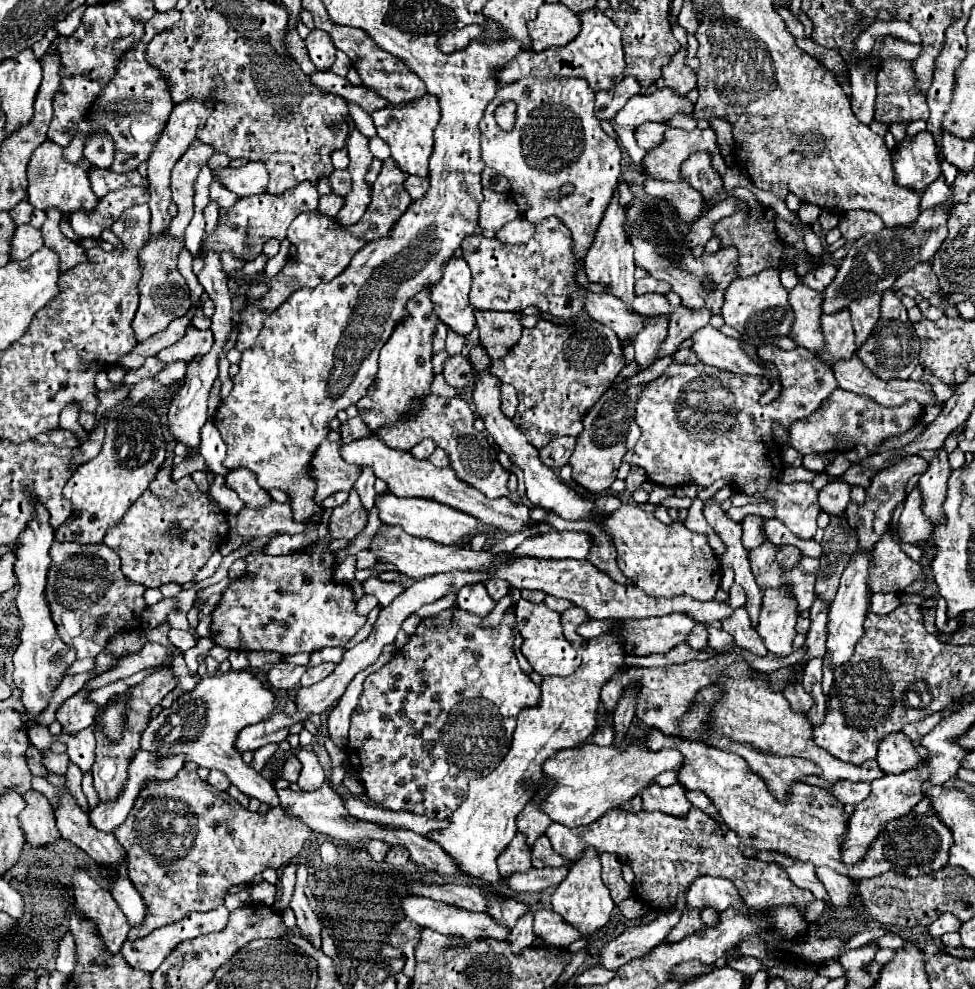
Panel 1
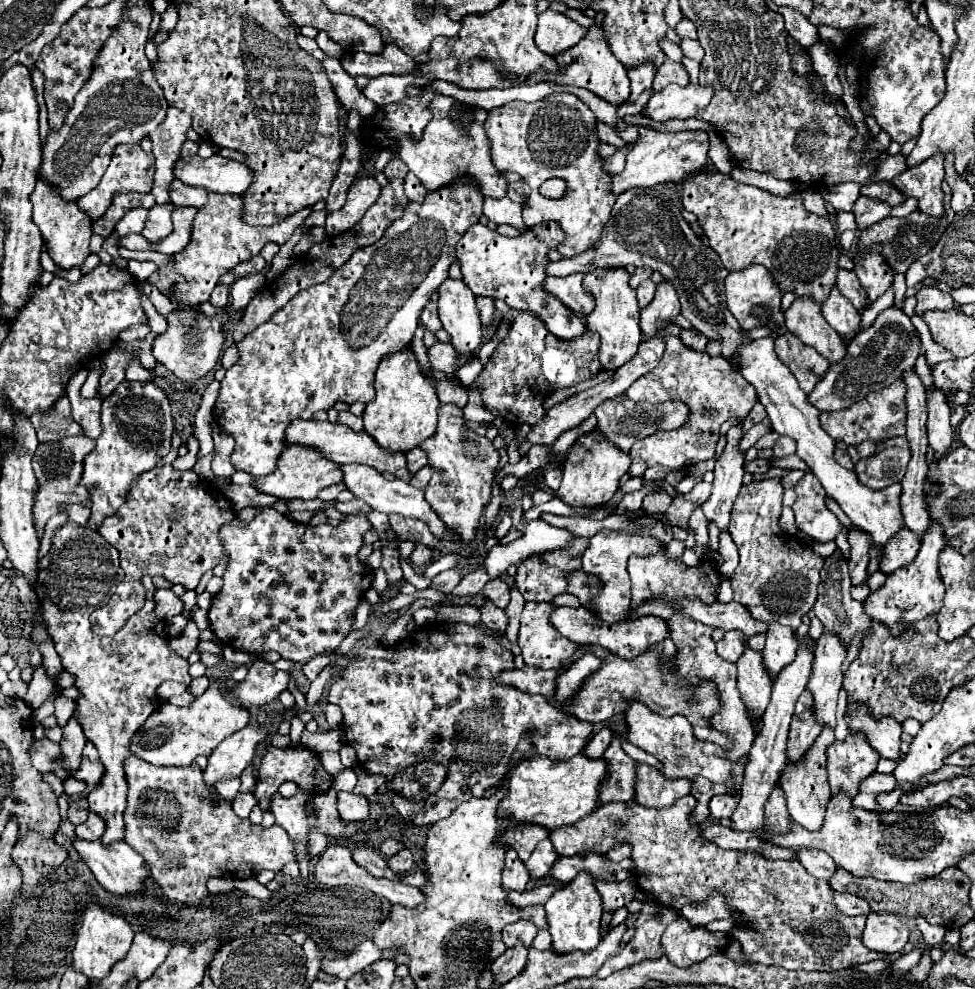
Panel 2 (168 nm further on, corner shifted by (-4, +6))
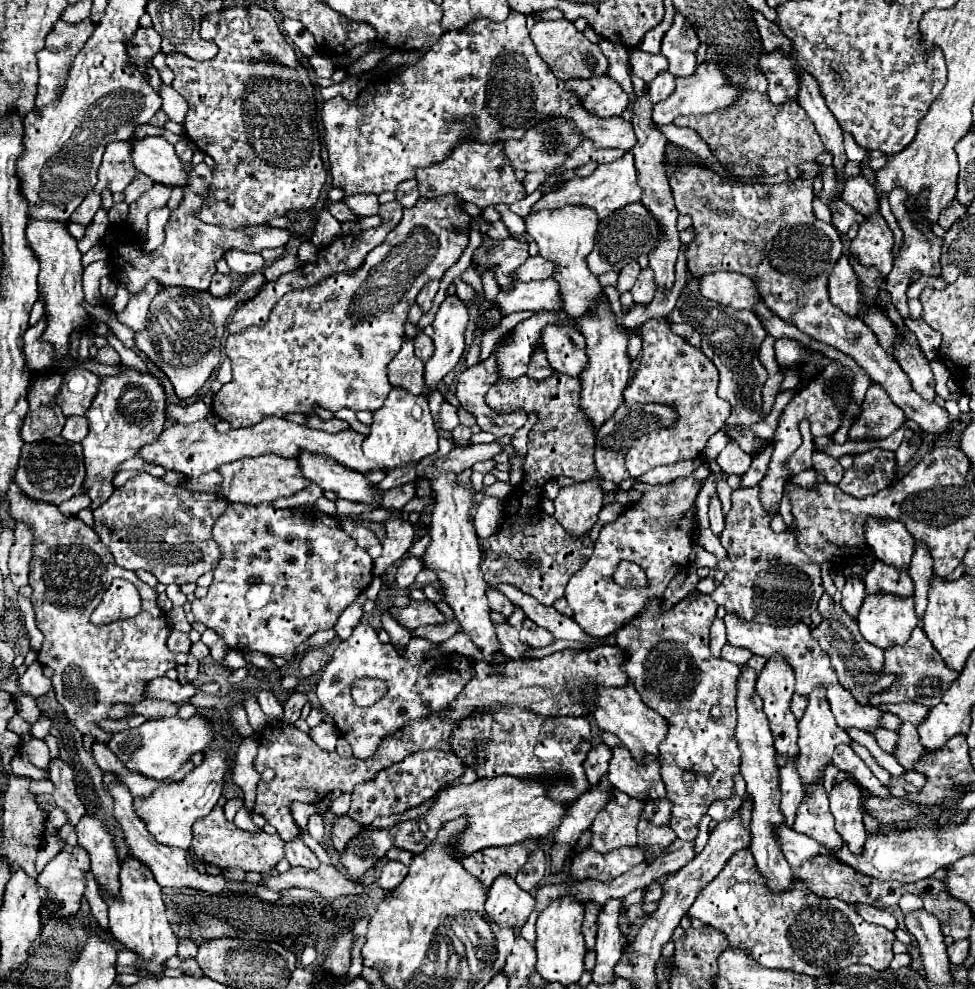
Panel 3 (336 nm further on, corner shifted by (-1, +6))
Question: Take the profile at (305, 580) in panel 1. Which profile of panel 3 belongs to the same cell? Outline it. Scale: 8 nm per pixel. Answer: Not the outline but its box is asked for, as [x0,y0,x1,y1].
[194,503,372,661]

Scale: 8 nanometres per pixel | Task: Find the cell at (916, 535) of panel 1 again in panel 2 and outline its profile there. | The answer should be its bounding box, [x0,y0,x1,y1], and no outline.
[879,525,921,575]

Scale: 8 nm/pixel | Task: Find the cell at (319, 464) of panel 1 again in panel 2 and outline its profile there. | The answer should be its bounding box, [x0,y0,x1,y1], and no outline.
[255,445,343,499]

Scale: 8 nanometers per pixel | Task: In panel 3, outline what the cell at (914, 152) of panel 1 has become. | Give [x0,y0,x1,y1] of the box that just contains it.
[886,189,942,319]

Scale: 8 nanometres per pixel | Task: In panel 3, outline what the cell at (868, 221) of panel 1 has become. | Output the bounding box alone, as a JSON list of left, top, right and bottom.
[842,175,878,215]

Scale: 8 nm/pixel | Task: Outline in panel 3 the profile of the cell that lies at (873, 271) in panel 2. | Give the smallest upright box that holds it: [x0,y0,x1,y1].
[850,213,894,277]

